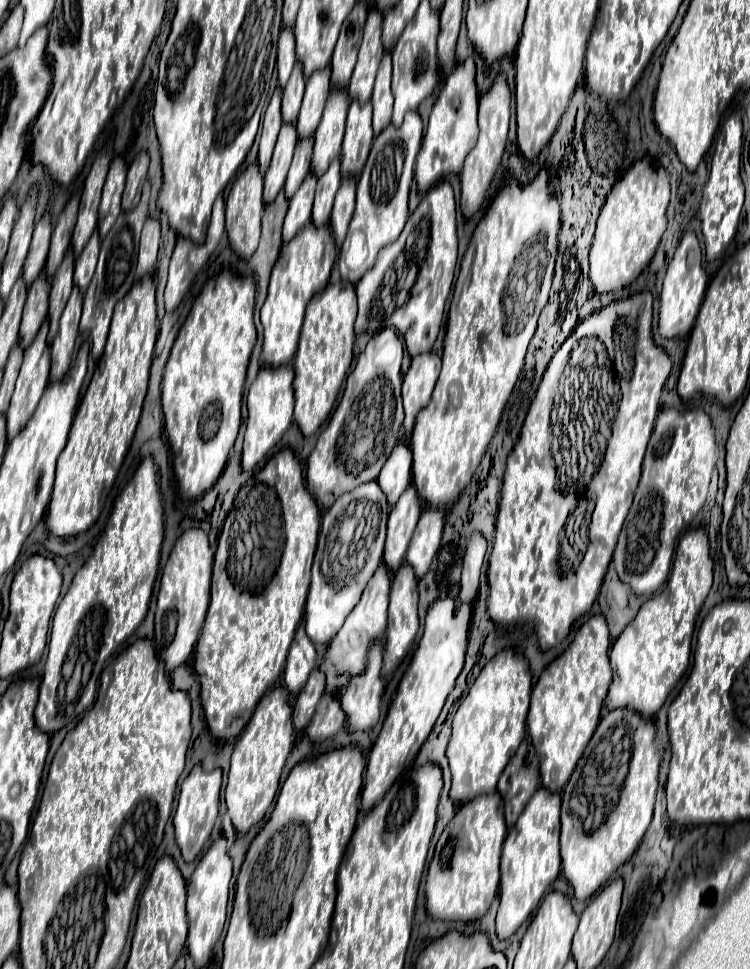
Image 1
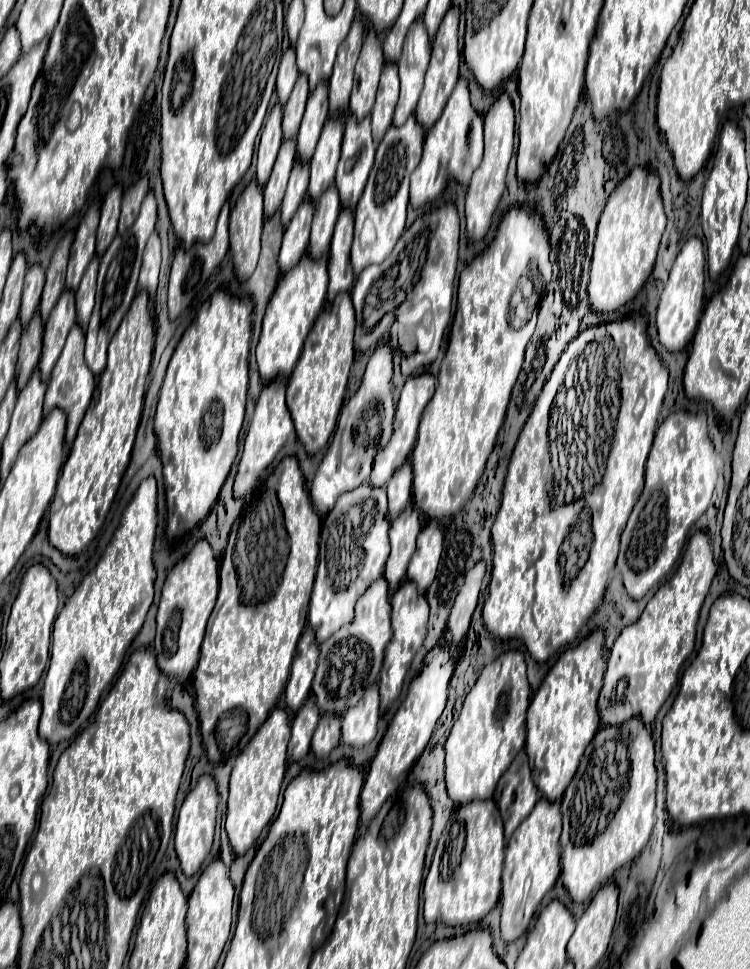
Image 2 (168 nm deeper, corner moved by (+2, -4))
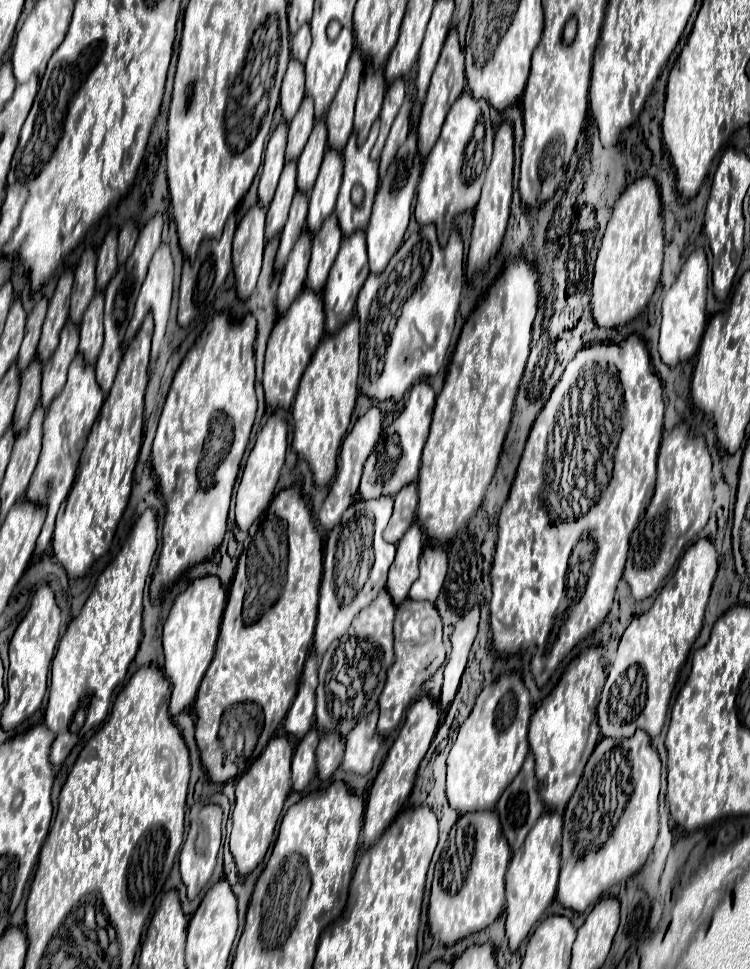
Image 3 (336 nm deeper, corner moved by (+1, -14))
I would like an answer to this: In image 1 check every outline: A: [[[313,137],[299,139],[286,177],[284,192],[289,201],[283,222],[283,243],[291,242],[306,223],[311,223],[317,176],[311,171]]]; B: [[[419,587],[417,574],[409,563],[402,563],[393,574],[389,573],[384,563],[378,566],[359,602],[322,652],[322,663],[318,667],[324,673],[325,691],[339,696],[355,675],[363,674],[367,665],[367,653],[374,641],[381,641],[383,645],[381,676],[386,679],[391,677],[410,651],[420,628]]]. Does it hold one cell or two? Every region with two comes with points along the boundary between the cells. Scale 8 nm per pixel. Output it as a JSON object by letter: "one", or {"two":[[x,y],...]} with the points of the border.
{"A":{"two":[[311,172],[301,181],[289,201]]},"B":{"two":[[392,574],[388,608],[383,642]]}}

